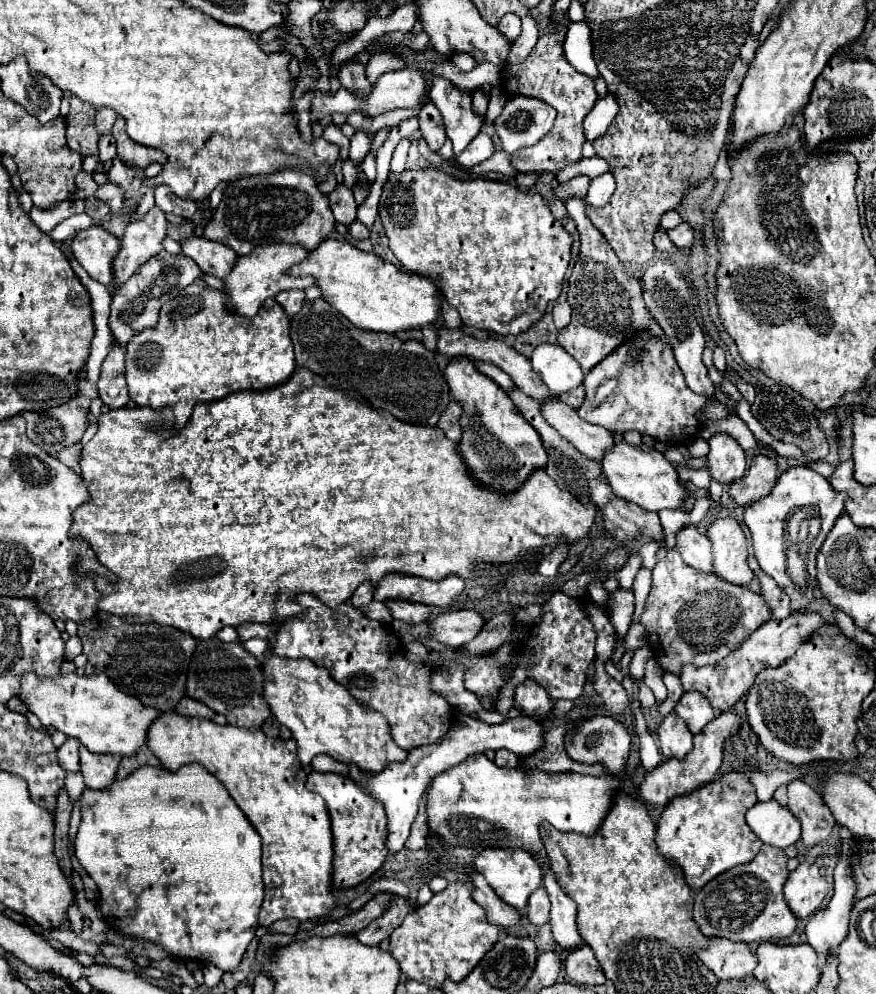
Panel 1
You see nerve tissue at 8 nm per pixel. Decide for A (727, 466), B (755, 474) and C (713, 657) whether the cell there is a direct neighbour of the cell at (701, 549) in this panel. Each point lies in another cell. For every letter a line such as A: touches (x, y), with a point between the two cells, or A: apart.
A: apart
B: apart
C: touches (690, 564)

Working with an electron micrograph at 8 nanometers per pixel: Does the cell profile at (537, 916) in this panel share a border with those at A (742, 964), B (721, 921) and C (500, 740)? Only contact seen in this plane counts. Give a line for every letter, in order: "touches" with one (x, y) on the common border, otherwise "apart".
A: apart
B: apart
C: apart

